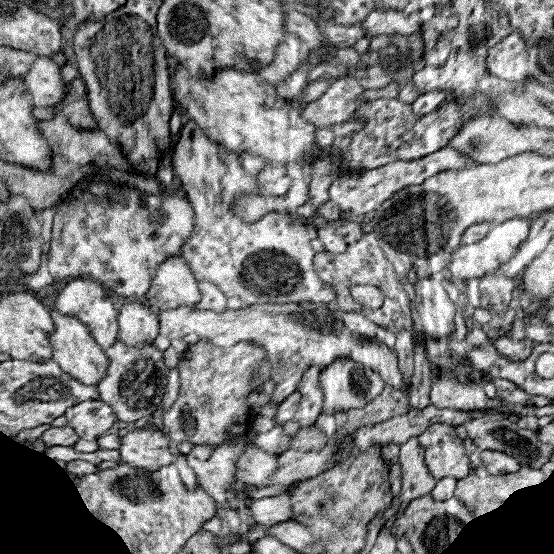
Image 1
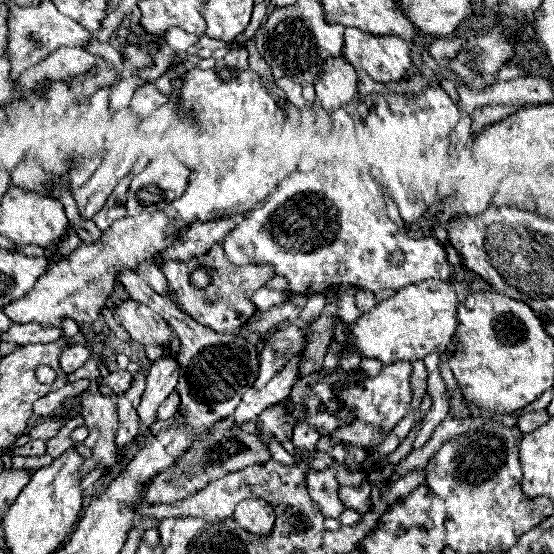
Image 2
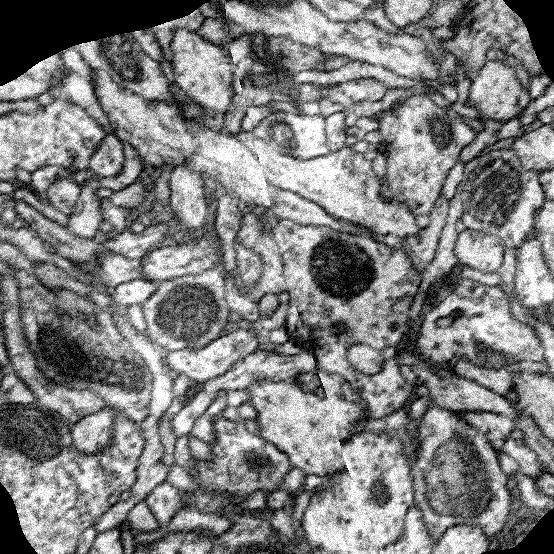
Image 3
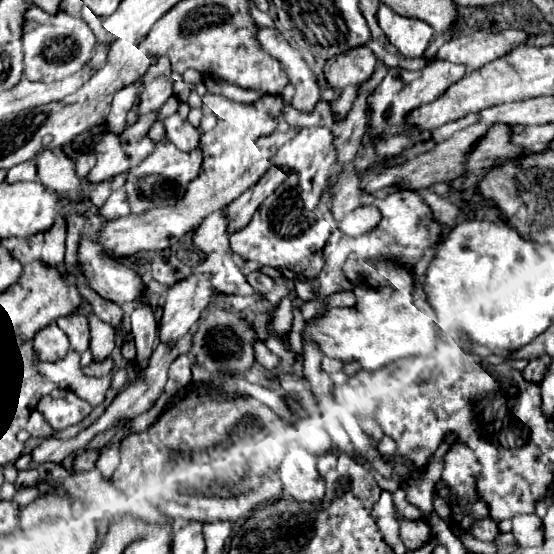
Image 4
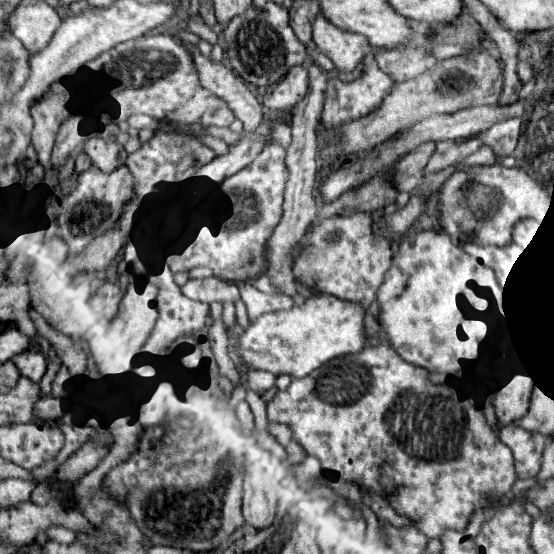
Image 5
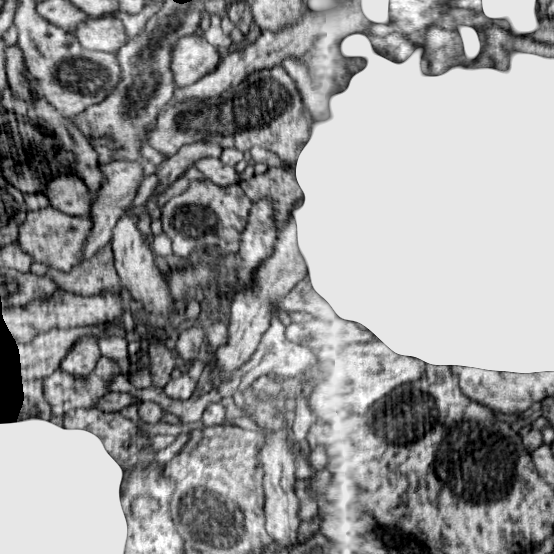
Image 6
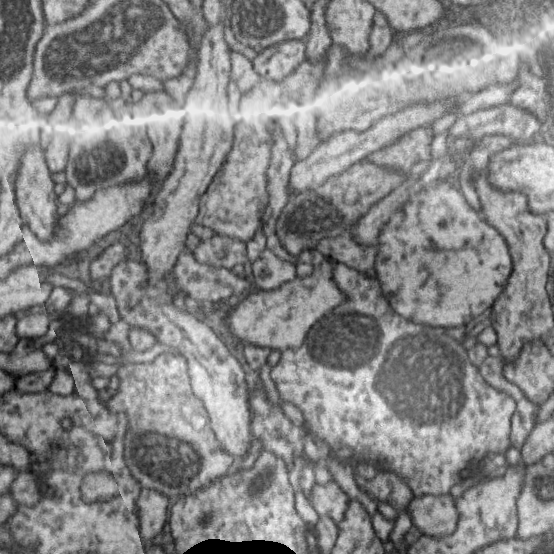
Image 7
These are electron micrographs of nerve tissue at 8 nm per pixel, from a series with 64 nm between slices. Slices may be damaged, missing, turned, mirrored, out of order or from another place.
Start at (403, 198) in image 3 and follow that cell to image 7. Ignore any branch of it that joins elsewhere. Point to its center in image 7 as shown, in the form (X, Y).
(124, 33)

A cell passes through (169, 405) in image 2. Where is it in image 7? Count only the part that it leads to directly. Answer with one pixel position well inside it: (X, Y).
(141, 340)

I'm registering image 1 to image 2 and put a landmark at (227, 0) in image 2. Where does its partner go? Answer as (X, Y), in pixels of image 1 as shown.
(137, 464)

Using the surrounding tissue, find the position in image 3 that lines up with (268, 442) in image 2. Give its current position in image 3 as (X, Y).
(154, 402)

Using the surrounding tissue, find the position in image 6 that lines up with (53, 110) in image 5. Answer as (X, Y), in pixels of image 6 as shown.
(181, 129)

